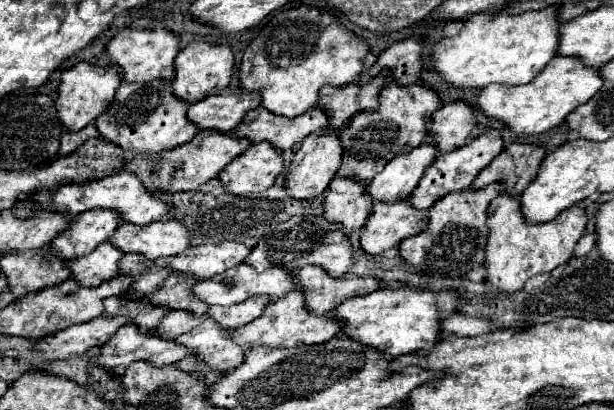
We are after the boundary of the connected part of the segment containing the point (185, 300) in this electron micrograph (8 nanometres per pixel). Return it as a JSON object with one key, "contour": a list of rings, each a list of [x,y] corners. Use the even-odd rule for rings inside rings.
{"contour":[[[170,274],[162,290],[156,294],[148,294],[146,300],[152,304],[164,304],[172,310],[190,310],[194,314],[206,314],[208,306],[198,298],[192,298],[192,286],[196,286],[196,278],[180,278],[180,274]]]}

